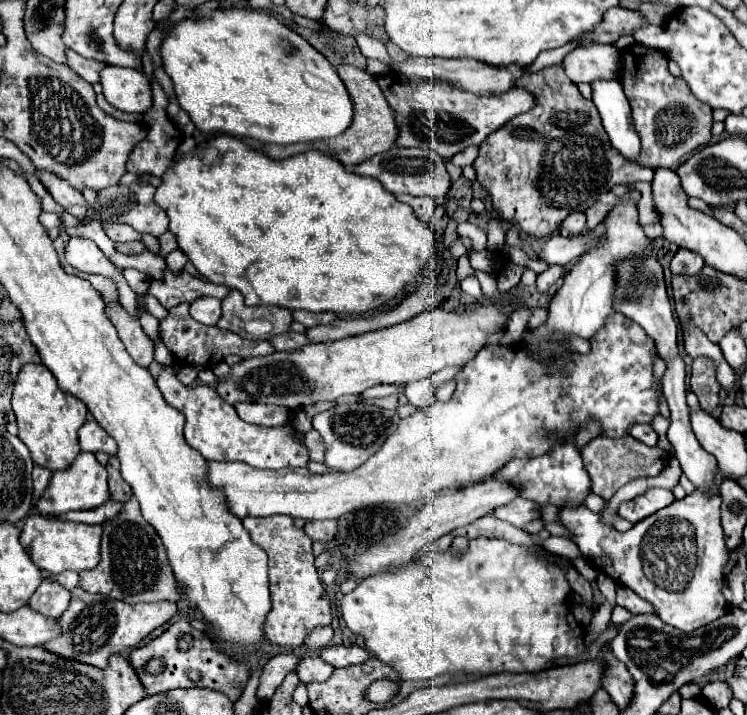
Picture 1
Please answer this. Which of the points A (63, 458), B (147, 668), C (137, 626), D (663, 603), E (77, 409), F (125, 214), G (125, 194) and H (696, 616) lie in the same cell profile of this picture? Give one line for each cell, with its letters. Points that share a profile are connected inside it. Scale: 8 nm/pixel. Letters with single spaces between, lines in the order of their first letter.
A E
B
C
D H
F G

